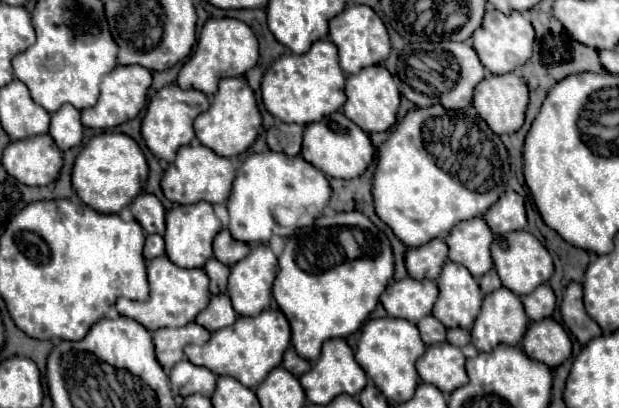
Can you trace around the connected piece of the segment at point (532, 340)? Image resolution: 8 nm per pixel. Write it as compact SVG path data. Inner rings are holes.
M548 318L548 320L530 322L522 340L522 350L532 360L556 368L570 358L572 340L568 332L554 318Z

